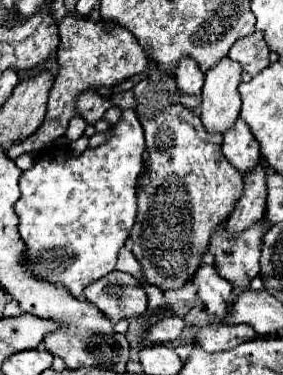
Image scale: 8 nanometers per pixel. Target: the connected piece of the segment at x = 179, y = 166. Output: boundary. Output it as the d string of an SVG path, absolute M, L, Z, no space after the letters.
M151 61L147 63L149 67L145 71L145 77L133 87L137 103L135 113L145 129L147 145L143 173L137 181L139 213L131 229L131 251L141 263L147 283L157 285L161 291L167 291L183 287L201 265L201 257L207 251L211 231L219 221L225 221L233 213L233 207L243 193L243 175L221 153L223 135L207 133L207 129L203 129L201 117L195 115L193 109L179 103L181 93L177 89L175 75L163 73L163 69L159 69L159 65Z

